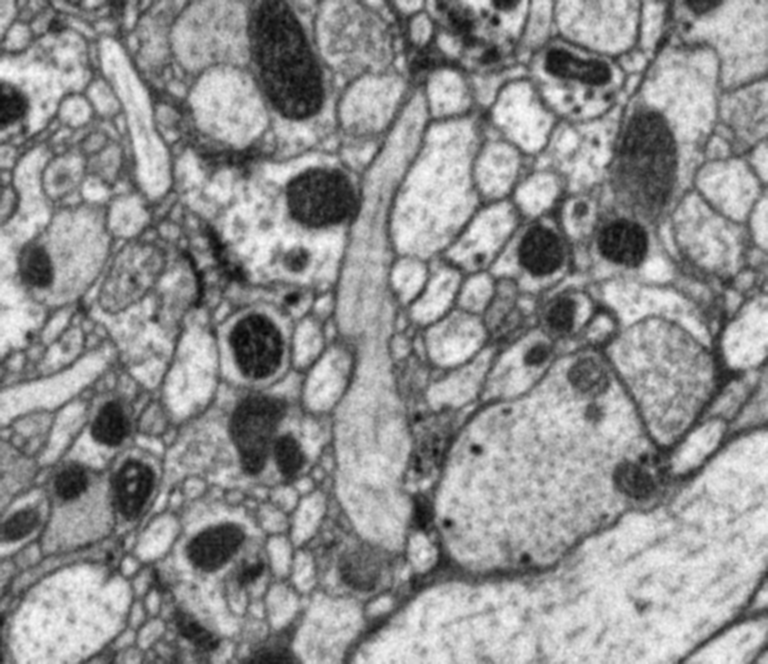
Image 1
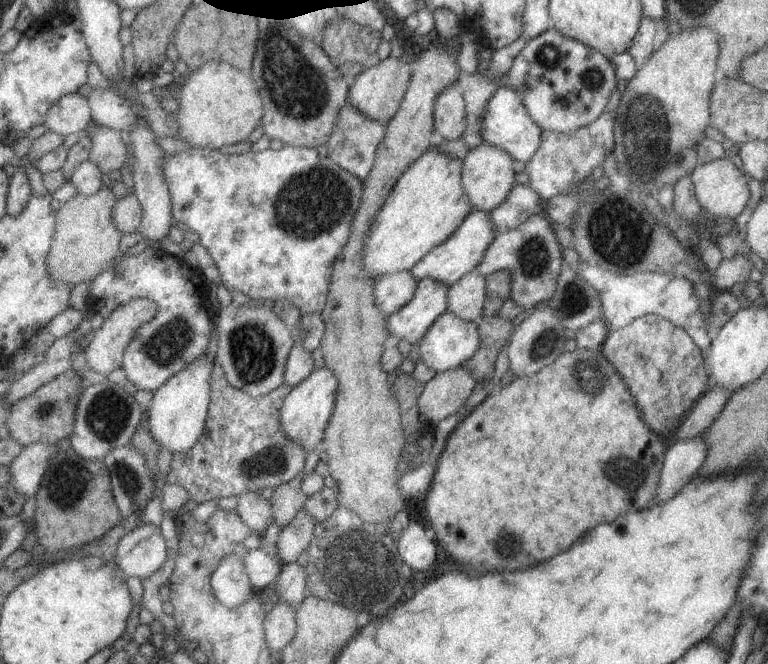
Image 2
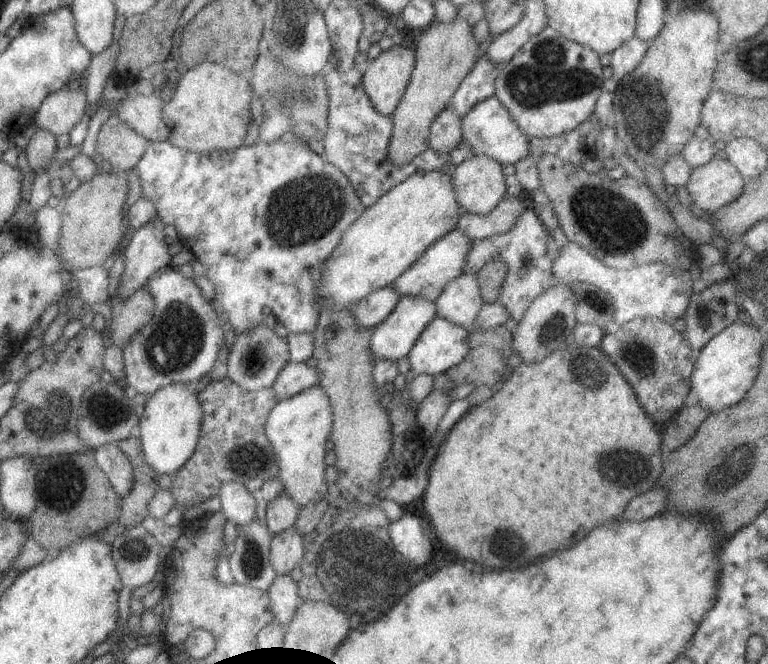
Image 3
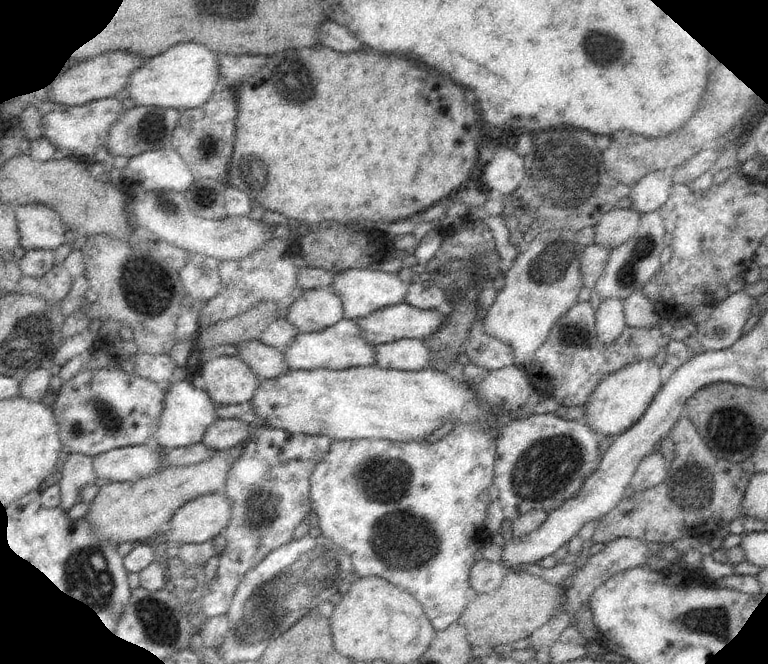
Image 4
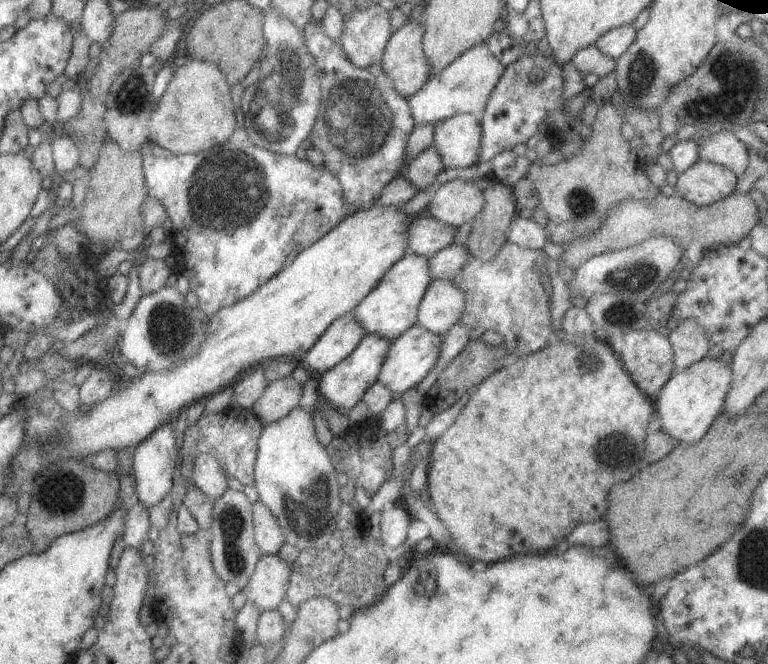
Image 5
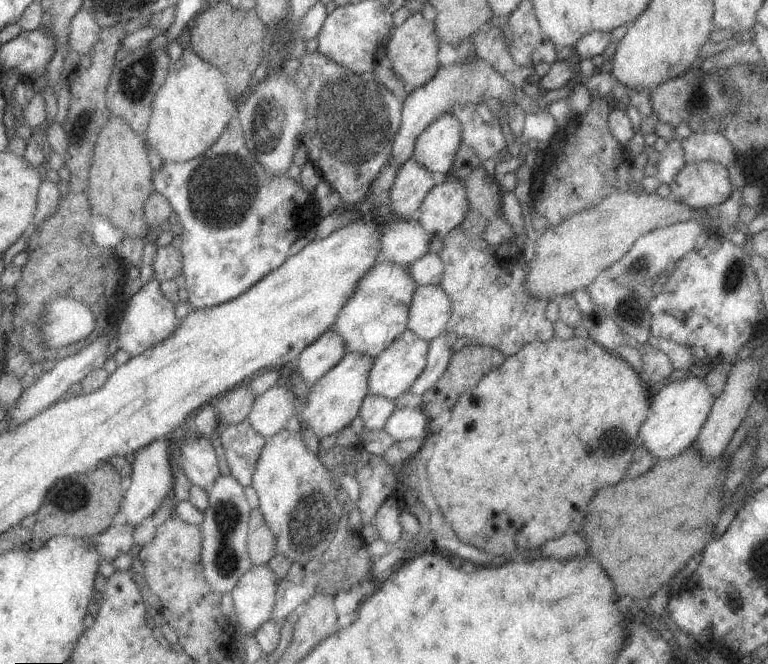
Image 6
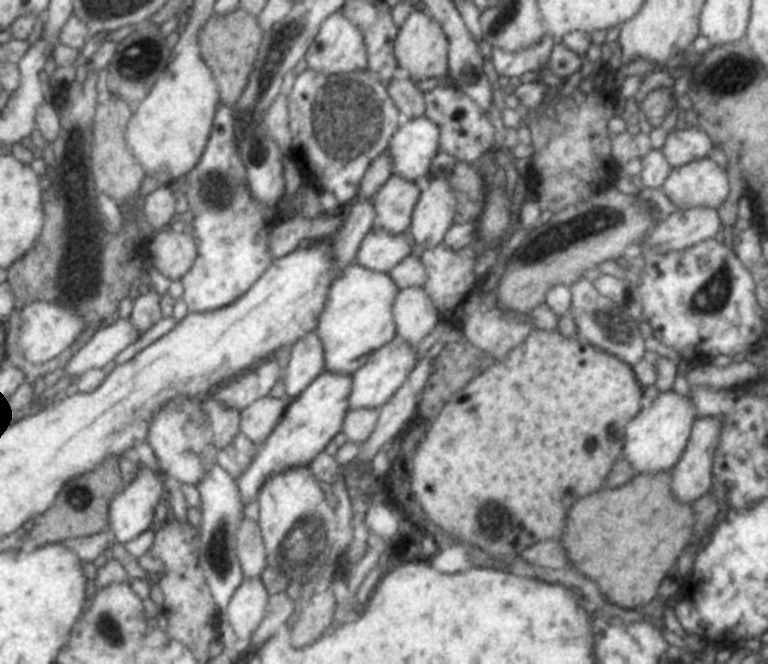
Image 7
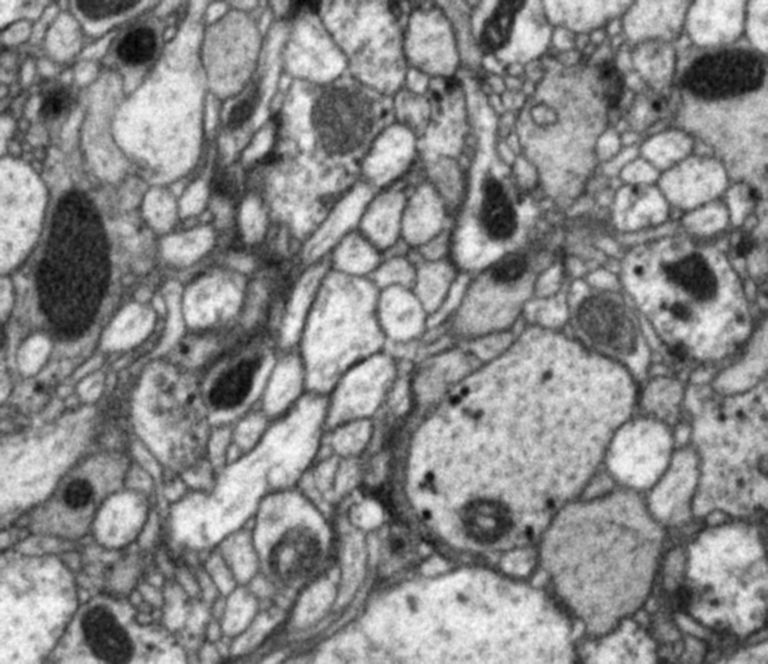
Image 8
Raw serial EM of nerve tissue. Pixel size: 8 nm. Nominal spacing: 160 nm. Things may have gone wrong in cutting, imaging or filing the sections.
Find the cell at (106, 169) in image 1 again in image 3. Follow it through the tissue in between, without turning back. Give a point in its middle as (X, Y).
(117, 143)

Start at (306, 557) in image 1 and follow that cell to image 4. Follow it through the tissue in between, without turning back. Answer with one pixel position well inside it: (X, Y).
(649, 193)

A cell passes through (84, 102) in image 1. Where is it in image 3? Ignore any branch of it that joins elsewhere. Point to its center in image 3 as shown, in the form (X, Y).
(60, 113)

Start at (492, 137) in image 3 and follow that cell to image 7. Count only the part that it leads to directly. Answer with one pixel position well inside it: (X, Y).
(413, 146)

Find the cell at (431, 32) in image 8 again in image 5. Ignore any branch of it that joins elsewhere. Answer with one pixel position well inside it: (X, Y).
(403, 61)

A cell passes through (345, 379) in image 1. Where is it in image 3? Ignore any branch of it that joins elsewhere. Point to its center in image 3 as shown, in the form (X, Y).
(297, 428)

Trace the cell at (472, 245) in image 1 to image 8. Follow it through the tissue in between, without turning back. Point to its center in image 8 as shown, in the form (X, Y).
(341, 329)

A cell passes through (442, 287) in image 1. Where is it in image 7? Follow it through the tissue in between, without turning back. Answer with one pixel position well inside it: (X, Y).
(310, 422)

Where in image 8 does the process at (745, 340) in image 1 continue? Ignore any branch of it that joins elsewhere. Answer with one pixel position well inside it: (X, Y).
(640, 452)

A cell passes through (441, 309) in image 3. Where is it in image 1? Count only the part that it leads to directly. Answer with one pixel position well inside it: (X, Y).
(478, 289)

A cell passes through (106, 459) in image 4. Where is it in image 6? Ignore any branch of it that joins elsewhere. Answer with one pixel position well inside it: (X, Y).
(466, 83)

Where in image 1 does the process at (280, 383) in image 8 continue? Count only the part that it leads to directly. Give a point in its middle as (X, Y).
(409, 275)

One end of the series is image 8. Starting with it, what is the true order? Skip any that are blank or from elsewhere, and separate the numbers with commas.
8, 7, 6, 5, 4, 3, 2, 1

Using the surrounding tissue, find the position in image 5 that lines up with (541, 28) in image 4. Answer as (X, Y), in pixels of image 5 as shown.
(469, 663)

